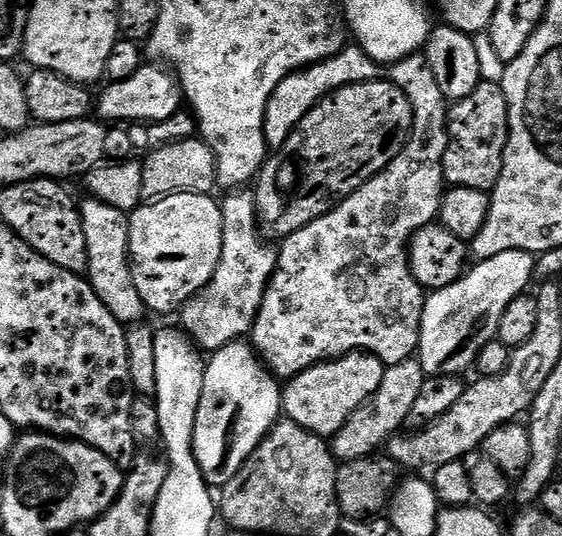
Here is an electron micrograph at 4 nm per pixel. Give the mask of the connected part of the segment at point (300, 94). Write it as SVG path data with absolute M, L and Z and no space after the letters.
M350 43L328 59L299 69L297 73L289 73L276 87L276 91L272 91L264 111L264 139L267 146L271 150L280 148L288 135L292 135L295 127L305 119L308 111L312 111L312 107L316 107L328 91L343 89L345 85L355 85L361 81L377 81L383 76L382 69L383 66L372 60L357 44Z

